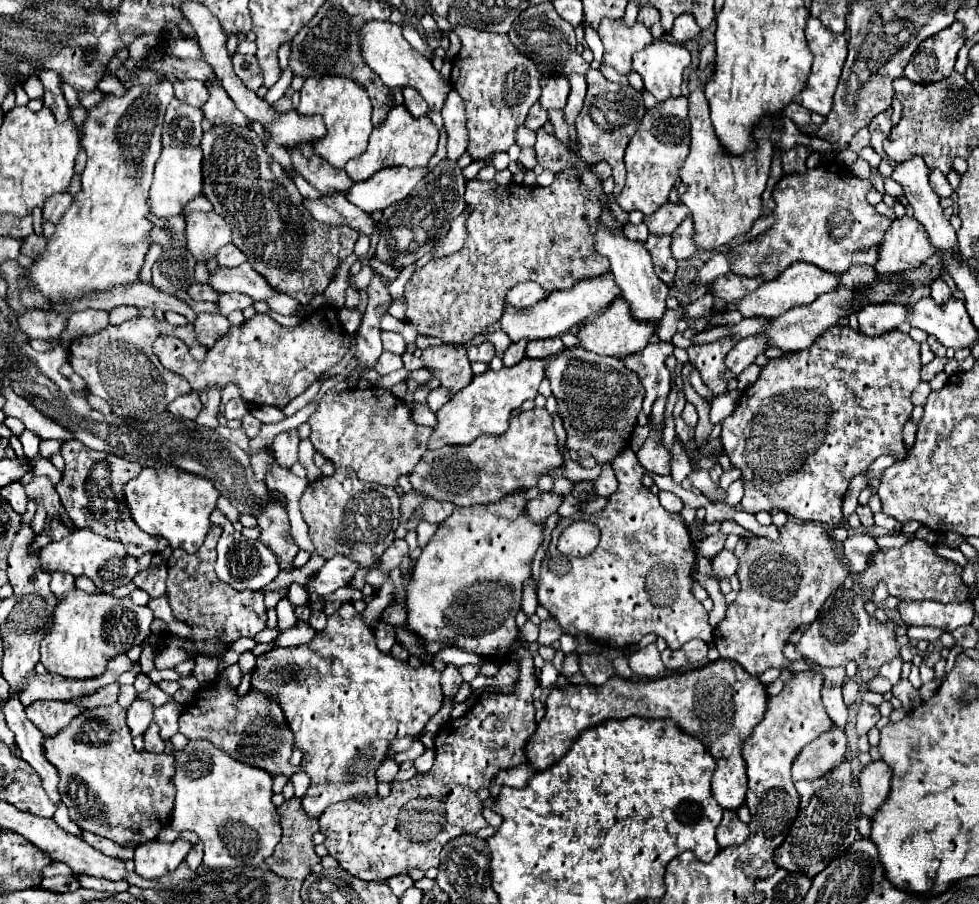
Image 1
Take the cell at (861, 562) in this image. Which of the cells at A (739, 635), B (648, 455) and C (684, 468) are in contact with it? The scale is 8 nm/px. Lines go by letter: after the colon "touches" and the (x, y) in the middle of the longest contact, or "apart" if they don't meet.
A: touches (844, 560)
B: apart
C: apart

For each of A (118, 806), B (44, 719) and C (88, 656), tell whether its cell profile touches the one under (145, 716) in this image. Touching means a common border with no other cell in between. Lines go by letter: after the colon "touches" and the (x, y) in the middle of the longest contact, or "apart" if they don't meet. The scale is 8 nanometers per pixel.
A: touches (127, 724)
B: apart
C: apart

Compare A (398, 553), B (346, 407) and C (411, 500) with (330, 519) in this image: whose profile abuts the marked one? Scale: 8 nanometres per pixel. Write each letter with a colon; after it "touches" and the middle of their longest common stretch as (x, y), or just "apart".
A: touches (386, 548)
B: touches (364, 481)
C: touches (400, 506)

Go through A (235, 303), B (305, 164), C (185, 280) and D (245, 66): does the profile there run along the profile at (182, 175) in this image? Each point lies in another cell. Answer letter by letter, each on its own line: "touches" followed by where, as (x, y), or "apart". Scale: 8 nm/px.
A: apart
B: apart
C: touches (165, 217)
D: apart

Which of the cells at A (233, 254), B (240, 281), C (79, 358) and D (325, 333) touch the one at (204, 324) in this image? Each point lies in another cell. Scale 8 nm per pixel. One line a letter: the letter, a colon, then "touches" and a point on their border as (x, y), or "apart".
A: apart
B: apart
C: touches (194, 331)
D: touches (219, 337)

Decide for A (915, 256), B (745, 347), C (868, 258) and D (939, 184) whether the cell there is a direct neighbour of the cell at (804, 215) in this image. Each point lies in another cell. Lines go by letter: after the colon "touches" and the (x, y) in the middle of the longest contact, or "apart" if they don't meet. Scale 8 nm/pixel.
A: touches (884, 232)
B: apart
C: touches (858, 250)
D: apart

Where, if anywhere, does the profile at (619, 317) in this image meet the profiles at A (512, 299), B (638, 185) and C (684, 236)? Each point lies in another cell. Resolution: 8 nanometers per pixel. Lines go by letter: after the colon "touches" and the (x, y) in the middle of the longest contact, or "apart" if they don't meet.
A: apart
B: apart
C: apart

